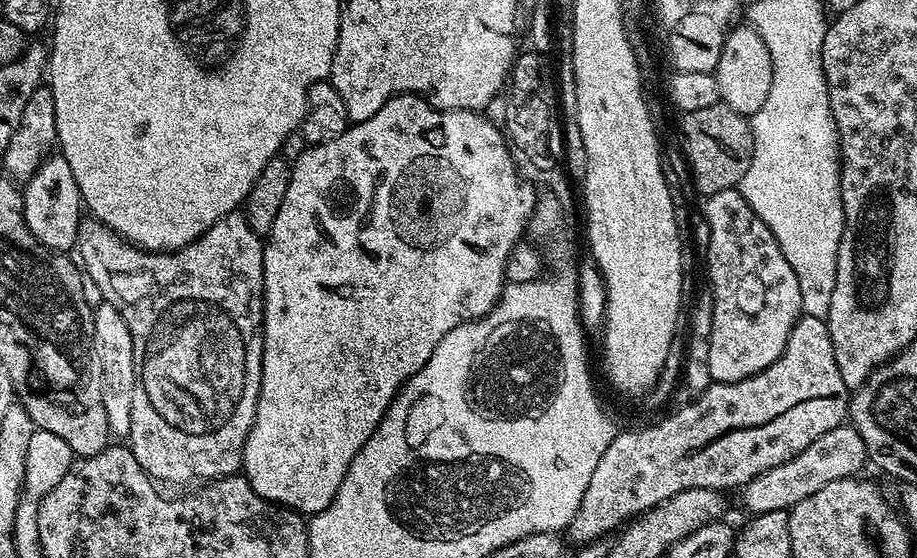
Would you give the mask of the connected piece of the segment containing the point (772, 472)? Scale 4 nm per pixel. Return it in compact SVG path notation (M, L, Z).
M843 424L828 430L821 438L816 438L806 450L802 450L794 458L763 471L743 486L740 495L750 510L749 513L755 515L780 509L789 511L798 502L802 502L803 498L816 494L822 486L856 476L867 460L865 442L862 441L861 435L851 424Z

